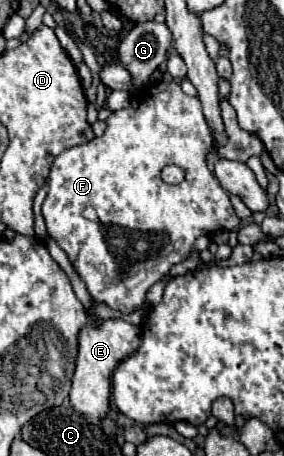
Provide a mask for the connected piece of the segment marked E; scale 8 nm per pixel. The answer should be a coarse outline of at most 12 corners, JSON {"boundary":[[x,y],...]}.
{"boundary":[[123,319],[79,335],[69,393],[91,423],[109,413],[111,375],[141,343]]}

